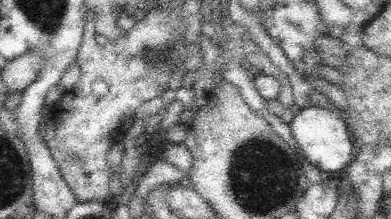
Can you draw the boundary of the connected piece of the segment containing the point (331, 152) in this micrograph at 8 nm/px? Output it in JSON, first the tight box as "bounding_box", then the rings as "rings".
{"bounding_box":[289,106,357,171],"rings":[[[318,106],[305,107],[289,125],[303,161],[307,161],[323,171],[341,171],[353,161],[357,149],[342,110],[331,111]]]}

